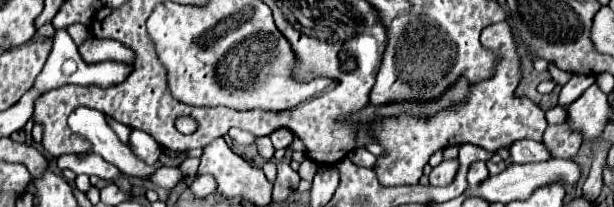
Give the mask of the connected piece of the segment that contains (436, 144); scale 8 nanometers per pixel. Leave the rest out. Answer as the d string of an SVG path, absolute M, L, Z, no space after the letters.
M497 22L487 26L481 32L481 46L485 50L493 50L499 60L491 74L481 82L469 86L469 96L463 104L455 104L449 108L439 110L433 116L413 116L403 114L395 118L383 118L371 122L371 138L387 150L387 154L379 156L373 170L377 178L381 178L383 186L405 186L405 184L419 184L423 176L423 168L429 162L435 150L443 150L451 144L477 144L489 152L509 146L515 140L531 138L541 142L547 124L545 112L539 104L529 100L527 96L517 94L517 84L521 80L519 72L519 56L515 52L515 40L511 36L507 22Z

